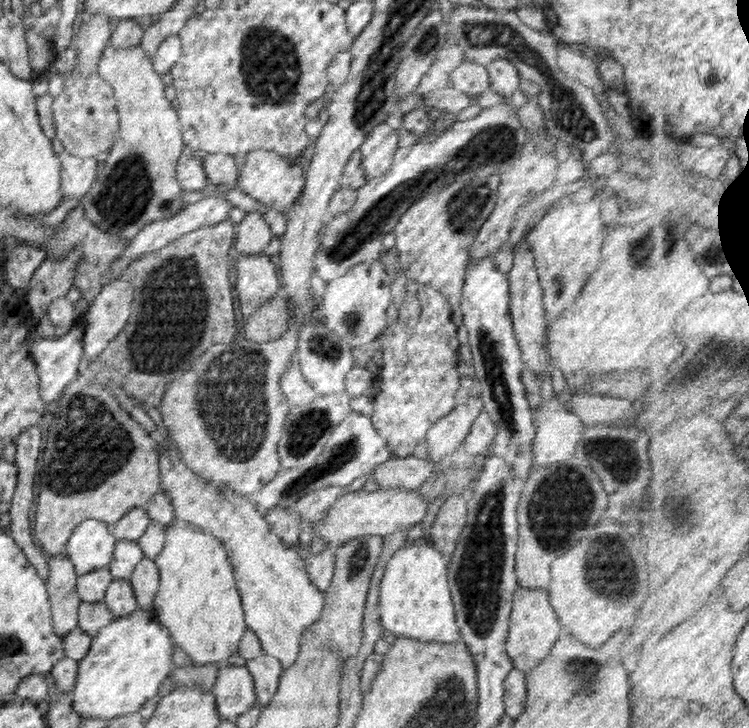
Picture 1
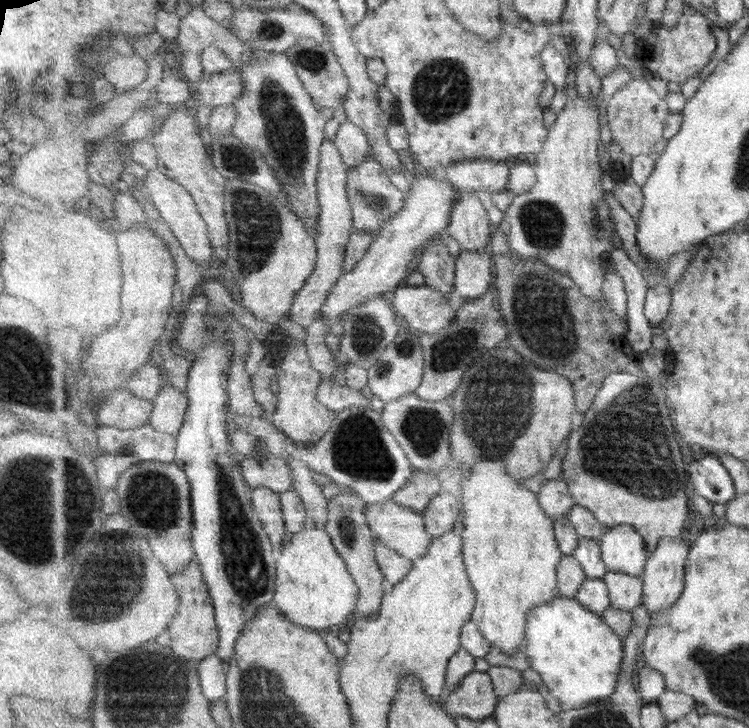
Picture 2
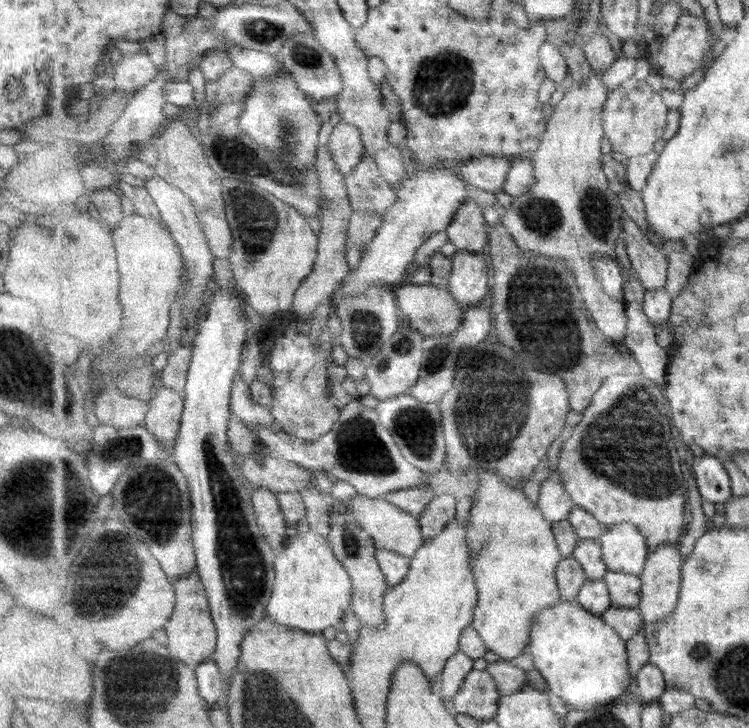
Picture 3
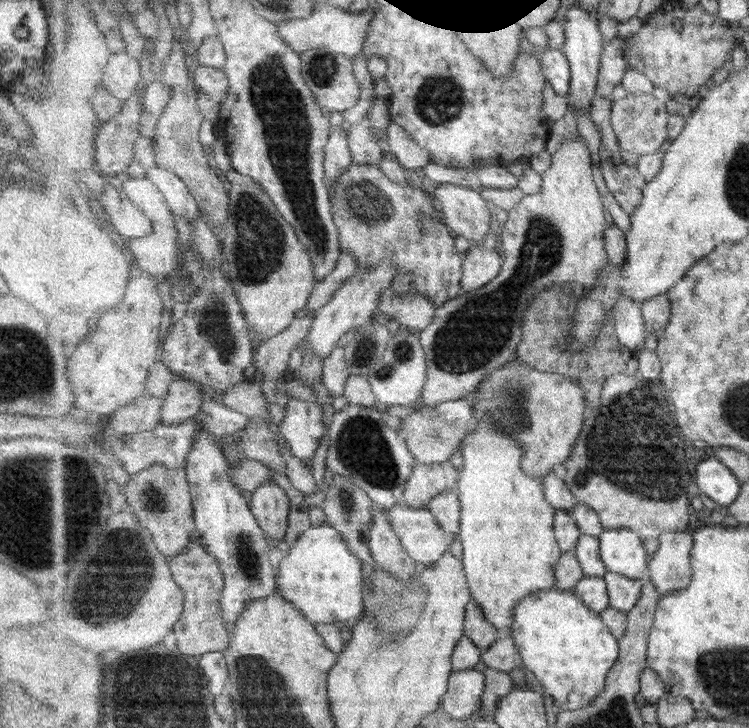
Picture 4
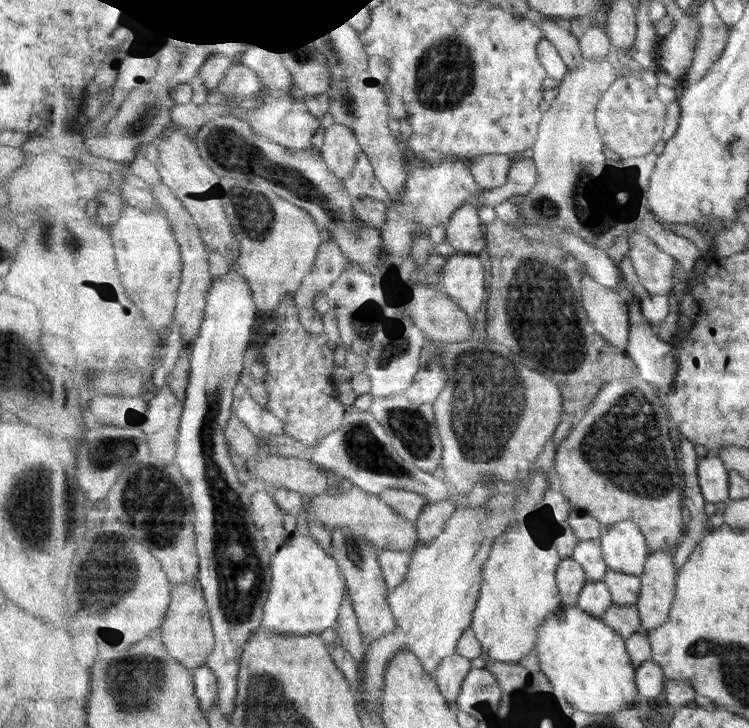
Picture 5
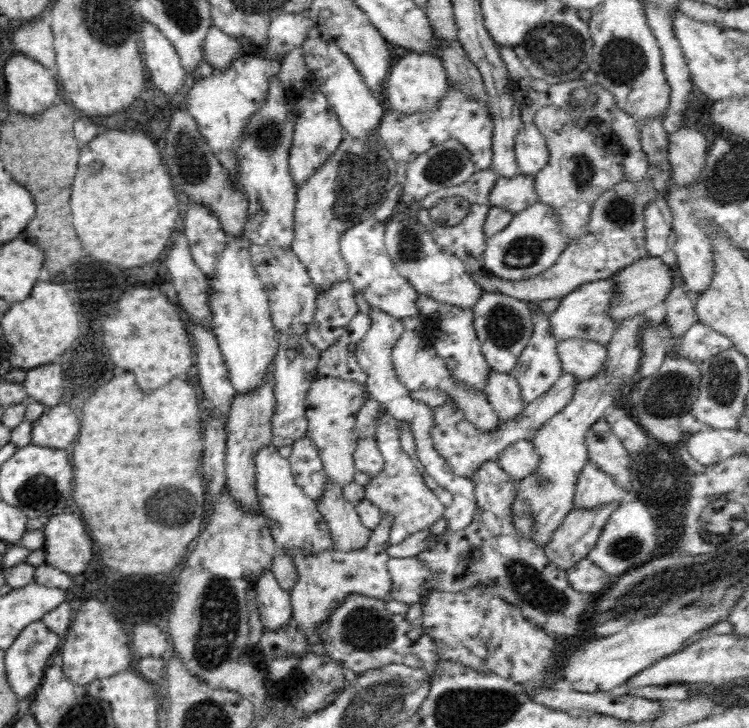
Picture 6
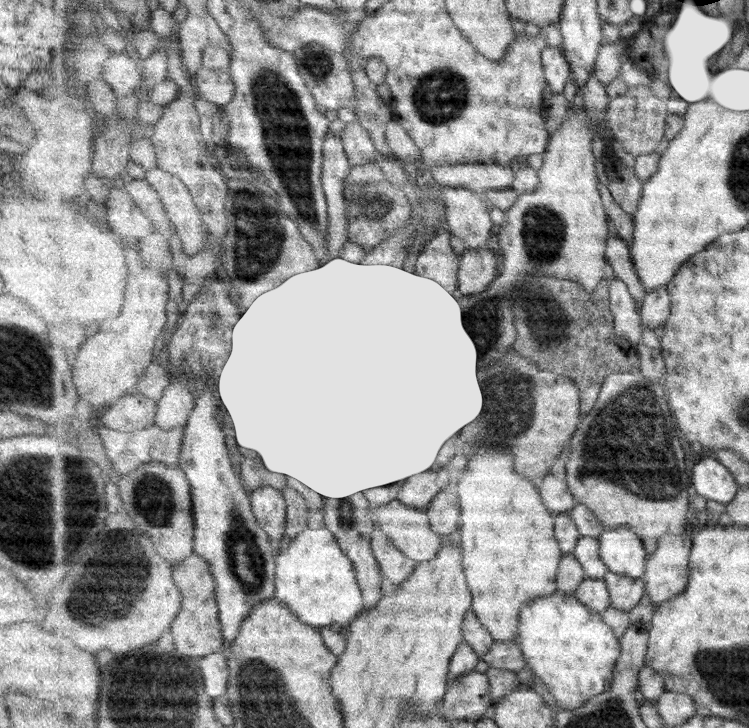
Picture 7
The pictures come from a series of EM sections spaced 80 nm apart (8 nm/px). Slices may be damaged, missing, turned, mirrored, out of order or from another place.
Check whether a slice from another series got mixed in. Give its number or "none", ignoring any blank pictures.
6

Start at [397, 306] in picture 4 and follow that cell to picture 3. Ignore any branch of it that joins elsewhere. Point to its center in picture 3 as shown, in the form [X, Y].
[436, 313]

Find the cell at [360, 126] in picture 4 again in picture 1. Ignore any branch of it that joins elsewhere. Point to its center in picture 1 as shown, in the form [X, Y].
[376, 152]

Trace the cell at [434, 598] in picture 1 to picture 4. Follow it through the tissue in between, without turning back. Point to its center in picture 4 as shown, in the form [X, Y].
[319, 576]

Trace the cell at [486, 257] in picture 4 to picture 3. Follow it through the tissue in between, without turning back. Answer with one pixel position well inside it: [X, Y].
[470, 284]

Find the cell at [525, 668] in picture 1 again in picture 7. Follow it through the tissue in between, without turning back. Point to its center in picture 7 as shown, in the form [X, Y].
[198, 632]

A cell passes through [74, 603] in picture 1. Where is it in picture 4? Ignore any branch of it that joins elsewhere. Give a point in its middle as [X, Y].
[671, 570]

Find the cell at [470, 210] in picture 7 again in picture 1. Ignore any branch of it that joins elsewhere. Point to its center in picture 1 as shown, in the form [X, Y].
[252, 236]

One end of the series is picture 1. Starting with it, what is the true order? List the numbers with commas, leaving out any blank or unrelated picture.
1, 5, 3, 2, 7, 4

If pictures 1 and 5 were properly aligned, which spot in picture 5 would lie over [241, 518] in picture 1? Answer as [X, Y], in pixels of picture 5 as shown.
[474, 518]

